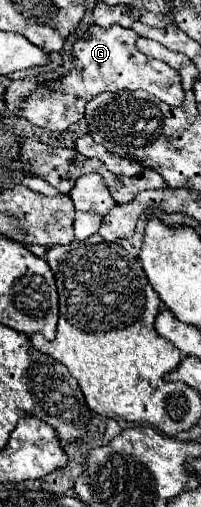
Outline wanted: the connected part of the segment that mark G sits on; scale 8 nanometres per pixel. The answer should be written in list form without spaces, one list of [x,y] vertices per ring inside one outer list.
[[[90,25],[84,35],[80,35],[72,47],[72,67],[66,75],[54,81],[42,81],[36,89],[20,103],[18,117],[30,121],[36,127],[48,131],[64,131],[84,117],[86,103],[104,91],[122,91],[122,89],[142,89],[158,97],[168,105],[180,105],[184,101],[182,85],[178,71],[162,61],[148,59],[136,49],[138,35],[132,29],[112,25],[102,29]]]

